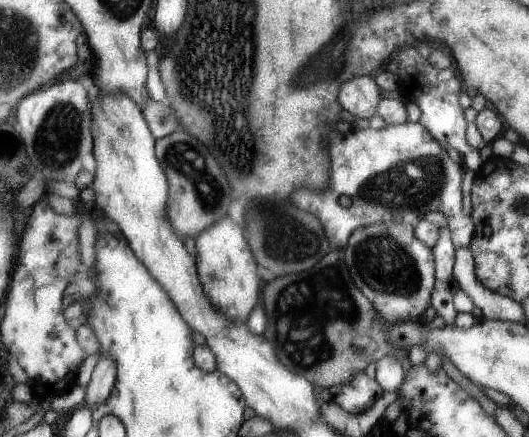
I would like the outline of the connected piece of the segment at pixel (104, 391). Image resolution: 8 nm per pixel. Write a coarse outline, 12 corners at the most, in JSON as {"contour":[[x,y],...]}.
{"contour":[[99,358],[86,386],[91,407],[104,403],[113,390],[116,362]]}

